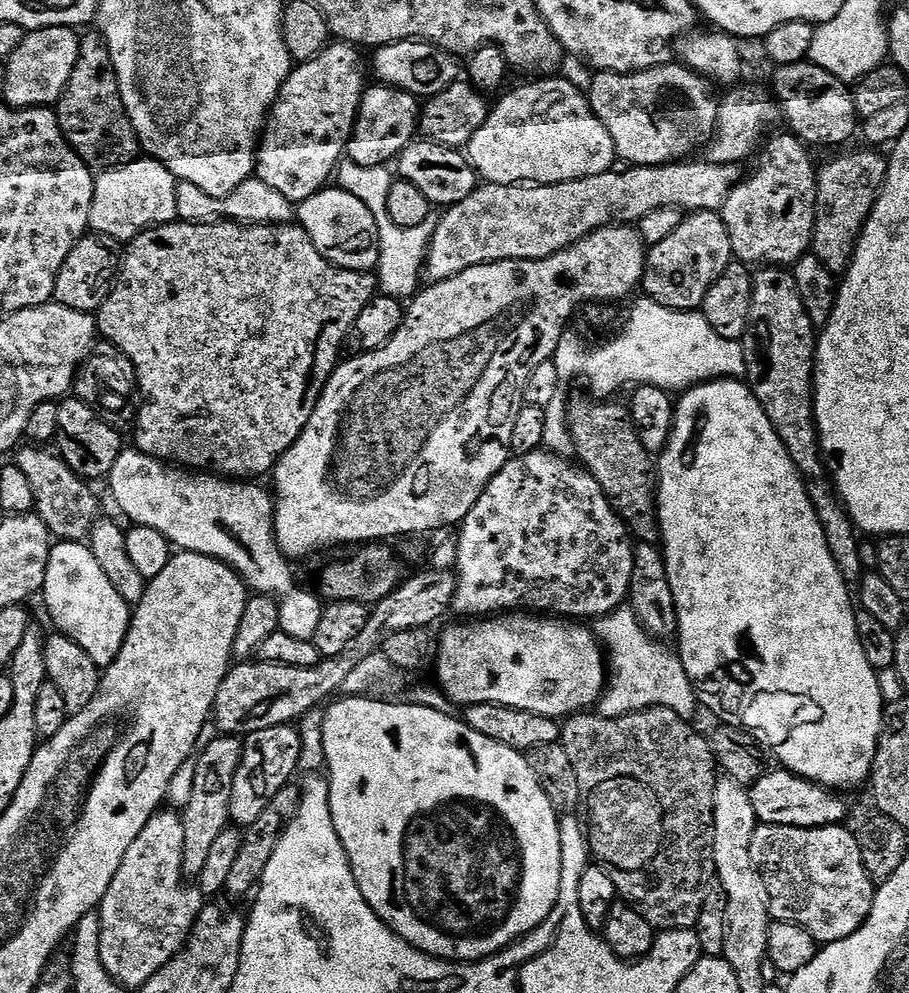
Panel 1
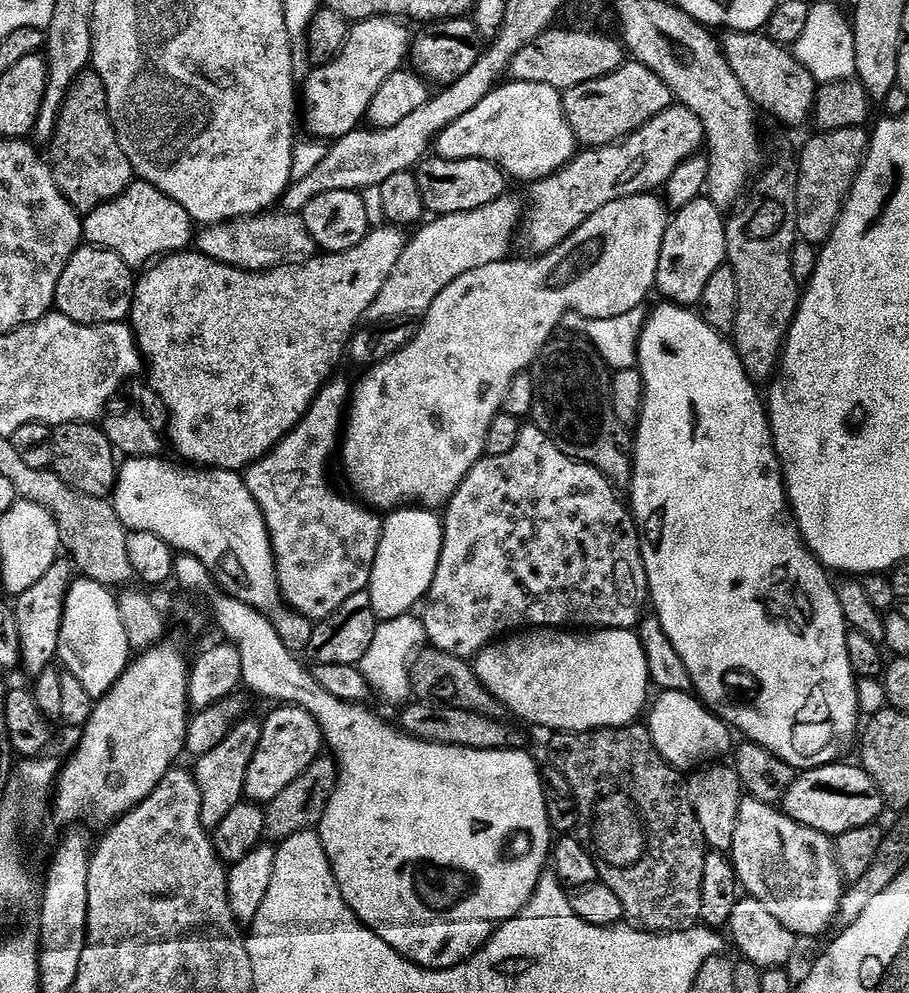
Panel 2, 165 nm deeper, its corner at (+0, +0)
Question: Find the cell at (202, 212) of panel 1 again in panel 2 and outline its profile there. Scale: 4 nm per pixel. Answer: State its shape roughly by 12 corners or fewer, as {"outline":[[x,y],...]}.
{"outline":[[303,215],[201,227],[212,260],[267,270],[313,255]]}

